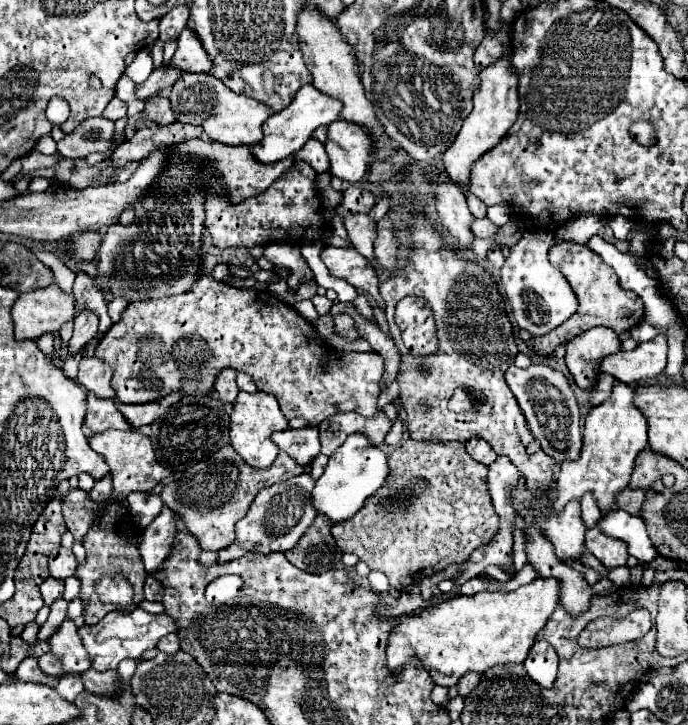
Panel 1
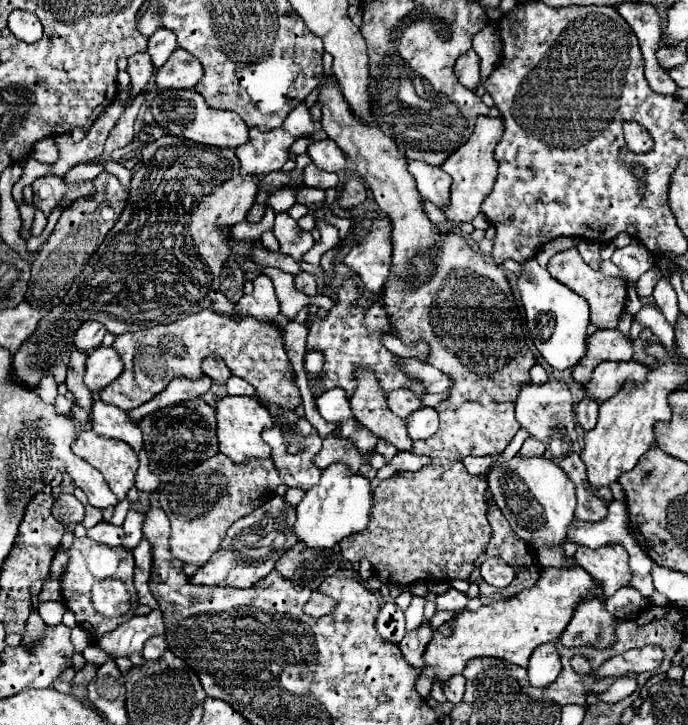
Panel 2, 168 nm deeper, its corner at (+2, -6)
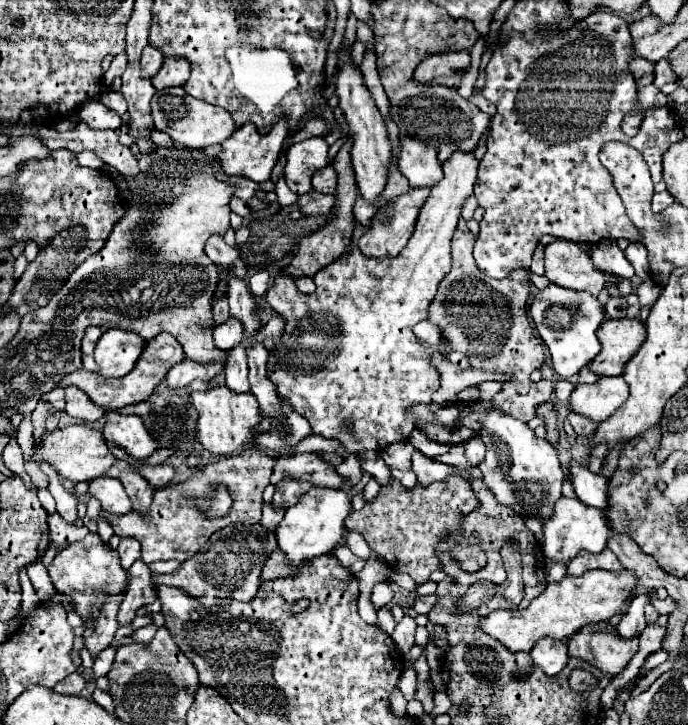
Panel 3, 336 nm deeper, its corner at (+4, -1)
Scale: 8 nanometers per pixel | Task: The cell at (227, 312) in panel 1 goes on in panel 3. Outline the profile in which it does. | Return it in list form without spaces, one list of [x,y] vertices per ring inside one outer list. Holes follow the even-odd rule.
[[[161,333],[161,335],[157,335],[155,339],[151,339],[151,341],[147,343],[147,351],[143,351],[143,355],[139,357],[139,363],[137,363],[135,369],[133,369],[129,375],[125,375],[123,379],[107,379],[107,377],[103,377],[101,373],[91,373],[91,371],[87,371],[87,369],[79,369],[79,371],[67,375],[67,377],[61,381],[61,387],[65,389],[65,387],[69,387],[69,385],[75,385],[75,387],[79,387],[95,405],[105,407],[105,409],[121,409],[121,407],[125,407],[125,405],[135,405],[135,403],[145,401],[145,399],[153,393],[153,389],[161,383],[161,379],[169,373],[169,369],[171,369],[175,363],[183,361],[183,359],[185,359],[185,353],[183,353],[183,349],[179,347],[177,339],[171,339],[171,335]]]

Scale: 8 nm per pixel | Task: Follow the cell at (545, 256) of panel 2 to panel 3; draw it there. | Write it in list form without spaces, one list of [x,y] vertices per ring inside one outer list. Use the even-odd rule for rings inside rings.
[[[539,245],[539,247],[535,249],[535,253],[533,253],[533,263],[531,263],[531,273],[539,276],[545,274],[543,249],[545,249],[543,245]]]

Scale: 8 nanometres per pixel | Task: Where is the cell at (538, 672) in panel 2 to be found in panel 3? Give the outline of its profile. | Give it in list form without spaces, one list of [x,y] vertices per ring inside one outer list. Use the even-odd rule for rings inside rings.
[[[543,639],[543,643],[537,643],[531,649],[531,657],[533,657],[533,663],[551,677],[557,675],[569,661],[567,645],[555,639]]]

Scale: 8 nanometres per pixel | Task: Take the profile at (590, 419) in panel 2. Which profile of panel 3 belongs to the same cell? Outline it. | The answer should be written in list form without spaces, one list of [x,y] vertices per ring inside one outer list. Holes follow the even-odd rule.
[[[569,413],[567,419],[569,419],[569,423],[577,435],[593,435],[597,429],[597,423],[591,423],[591,419],[583,419],[575,413]]]

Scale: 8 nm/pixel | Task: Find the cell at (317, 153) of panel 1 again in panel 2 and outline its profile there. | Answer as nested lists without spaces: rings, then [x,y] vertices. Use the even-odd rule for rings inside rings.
[[[309,164],[303,172],[303,184],[327,190],[327,188],[335,188],[339,184],[339,179],[337,174],[329,174],[325,170],[319,170],[315,164]]]

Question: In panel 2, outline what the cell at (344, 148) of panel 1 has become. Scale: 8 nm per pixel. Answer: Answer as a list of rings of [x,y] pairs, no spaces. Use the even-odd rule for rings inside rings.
[[[331,138],[313,142],[307,148],[307,152],[309,152],[311,160],[317,164],[317,168],[321,168],[321,170],[327,170],[327,172],[343,172],[343,170],[347,170],[347,158]]]

